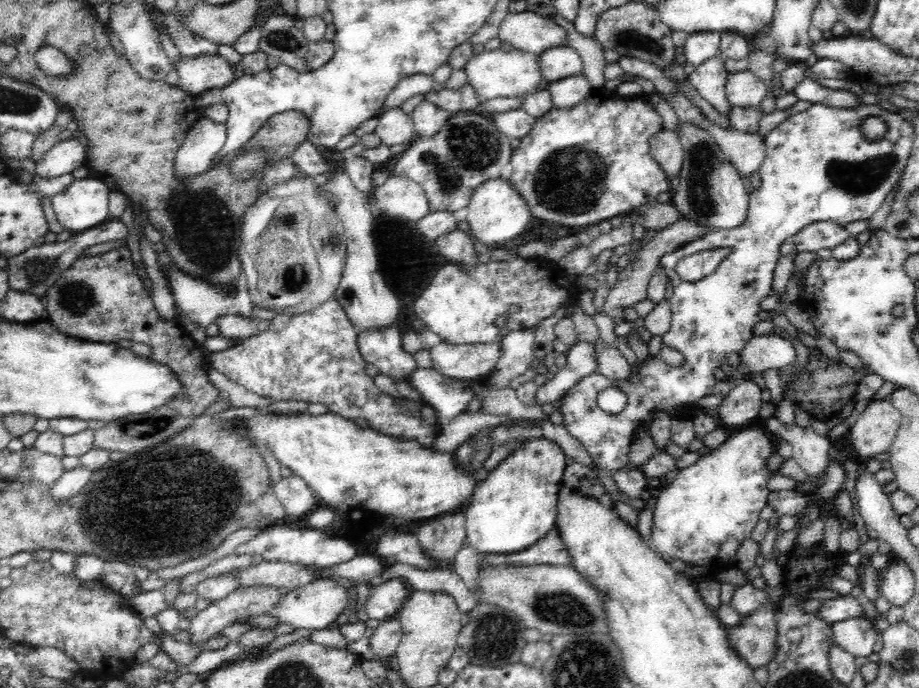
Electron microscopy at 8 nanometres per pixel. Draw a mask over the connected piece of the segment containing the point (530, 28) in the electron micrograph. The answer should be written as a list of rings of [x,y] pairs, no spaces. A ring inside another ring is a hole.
[[[528,10],[508,13],[500,24],[498,38],[512,48],[539,55],[548,47],[566,45],[566,31],[550,18]]]

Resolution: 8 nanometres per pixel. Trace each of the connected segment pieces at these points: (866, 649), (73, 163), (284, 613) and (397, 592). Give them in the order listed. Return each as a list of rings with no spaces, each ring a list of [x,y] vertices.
[[[865,616],[836,622],[831,626],[834,642],[855,656],[870,656],[879,646],[880,636],[876,634],[876,623]]]
[[[77,139],[64,140],[54,145],[38,162],[35,174],[42,178],[54,178],[72,173],[86,165],[86,147]]]
[[[316,580],[312,584],[306,584],[302,588],[287,592],[280,599],[268,615],[277,618],[282,624],[294,627],[294,629],[322,630],[330,628],[345,610],[347,589],[334,580]]]
[[[398,578],[374,586],[366,600],[365,612],[372,620],[380,623],[396,618],[398,612],[406,602],[408,592],[406,584],[402,584]]]

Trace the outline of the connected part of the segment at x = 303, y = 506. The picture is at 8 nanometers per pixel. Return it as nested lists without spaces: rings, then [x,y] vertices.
[[[299,476],[282,477],[270,490],[285,506],[288,516],[304,516],[306,512],[310,512],[316,506],[317,496],[308,486],[308,483]]]

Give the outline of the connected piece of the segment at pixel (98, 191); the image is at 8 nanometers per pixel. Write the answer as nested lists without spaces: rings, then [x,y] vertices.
[[[99,175],[74,179],[66,190],[52,196],[58,222],[73,233],[94,228],[110,220],[110,185]]]

